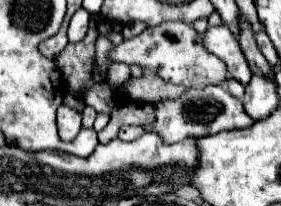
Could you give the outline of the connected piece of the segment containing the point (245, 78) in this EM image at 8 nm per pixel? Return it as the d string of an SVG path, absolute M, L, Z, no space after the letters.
M221 24L221 26L209 26L209 30L203 34L203 44L209 52L219 56L229 70L229 76L239 80L243 86L251 80L251 68L247 68L247 60L243 56L243 50L239 48L237 38L233 32Z

